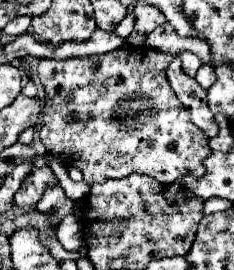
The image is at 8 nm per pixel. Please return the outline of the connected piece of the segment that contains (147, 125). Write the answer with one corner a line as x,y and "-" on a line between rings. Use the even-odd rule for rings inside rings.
130,44
88,58
42,58
38,64
38,76
46,90
46,98
40,140
44,142
46,150
56,154
66,168
78,168
84,174
86,184
122,178
132,172
148,174
162,184
172,184
180,180
180,176
188,176
188,172
192,172
192,176
204,176
202,162
212,154
208,136
204,136
204,132
192,124
188,110
180,104
176,92
168,84
166,66
170,60
172,54
152,48
132,48
-
140,102
150,102
150,108
138,112

